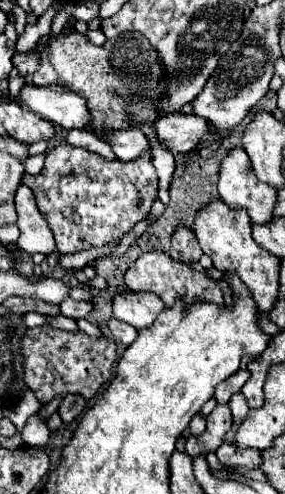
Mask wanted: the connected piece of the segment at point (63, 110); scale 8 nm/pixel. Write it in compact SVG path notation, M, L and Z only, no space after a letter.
M26 84L20 92L20 102L26 104L32 112L40 114L44 120L64 130L84 130L90 126L92 120L86 106L88 100L66 86L50 84L44 88L36 88Z

